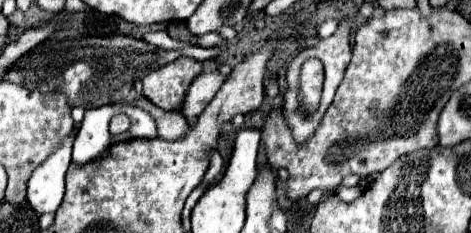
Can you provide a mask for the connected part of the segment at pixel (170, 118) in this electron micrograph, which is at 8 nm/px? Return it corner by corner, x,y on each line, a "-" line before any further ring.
145,97
135,101
135,105
141,107
141,109
147,109
157,119
157,129
159,129
159,137
161,139
179,141
179,139
183,139
187,135
189,123
179,111
163,111
163,109
151,105

